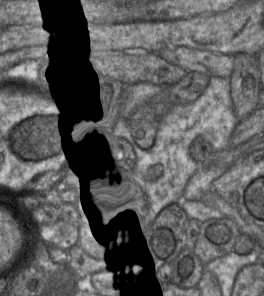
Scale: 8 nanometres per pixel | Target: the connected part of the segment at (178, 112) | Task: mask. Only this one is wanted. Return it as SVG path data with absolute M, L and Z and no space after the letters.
M210 77L206 89L196 100L170 108L158 125L153 145L149 149L144 149L135 140L129 129L129 124L125 120L126 112L131 107L142 104L154 97L163 88L162 85L148 82L122 85L115 108L115 118L124 118L115 125L115 138L117 136L126 136L134 146L136 152L134 177L149 194L152 206L152 225L157 215L173 203L179 203L189 219L196 219L200 223L210 219L221 219L225 215L219 210L206 205L201 199L212 189L213 181L223 175L229 168L218 166L201 167L200 163L191 156L190 147L198 136L202 136L209 141L213 153L221 152L229 147L231 135L240 121L234 112L230 77Z

